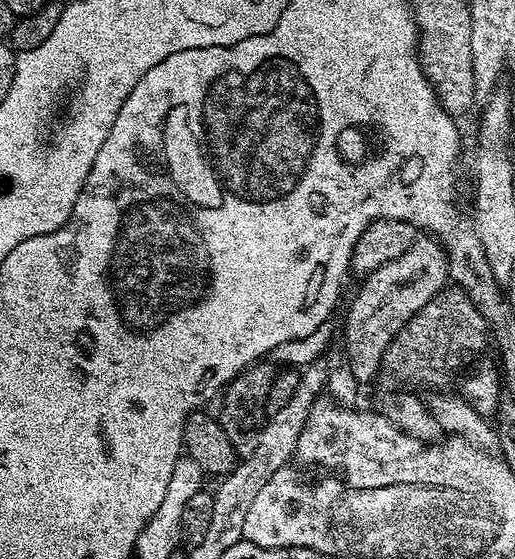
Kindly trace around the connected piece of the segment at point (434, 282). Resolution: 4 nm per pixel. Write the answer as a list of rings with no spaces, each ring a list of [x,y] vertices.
[[[417,236],[411,252],[406,251],[406,255],[401,255],[398,260],[378,267],[378,271],[359,282],[360,290],[348,309],[344,327],[342,323],[344,349],[348,352],[347,360],[357,382],[371,382],[376,377],[373,369],[389,337],[400,328],[401,322],[413,309],[419,308],[432,296],[436,286],[444,280],[444,257],[441,257],[440,250],[431,236]]]

